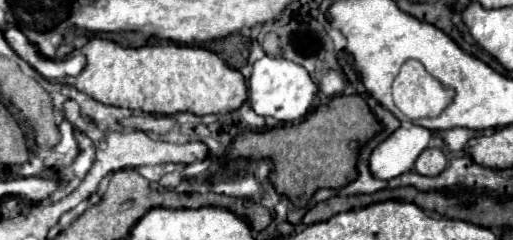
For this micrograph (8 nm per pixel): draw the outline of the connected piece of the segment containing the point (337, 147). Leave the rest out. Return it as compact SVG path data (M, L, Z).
M359 94L335 96L327 106L313 110L303 122L275 126L267 132L243 132L231 146L231 152L223 158L251 158L259 160L269 156L275 160L275 188L285 194L293 204L305 204L319 188L343 188L357 178L359 150L349 150L349 142L359 138L371 140L381 132L381 122L371 114L367 102Z

